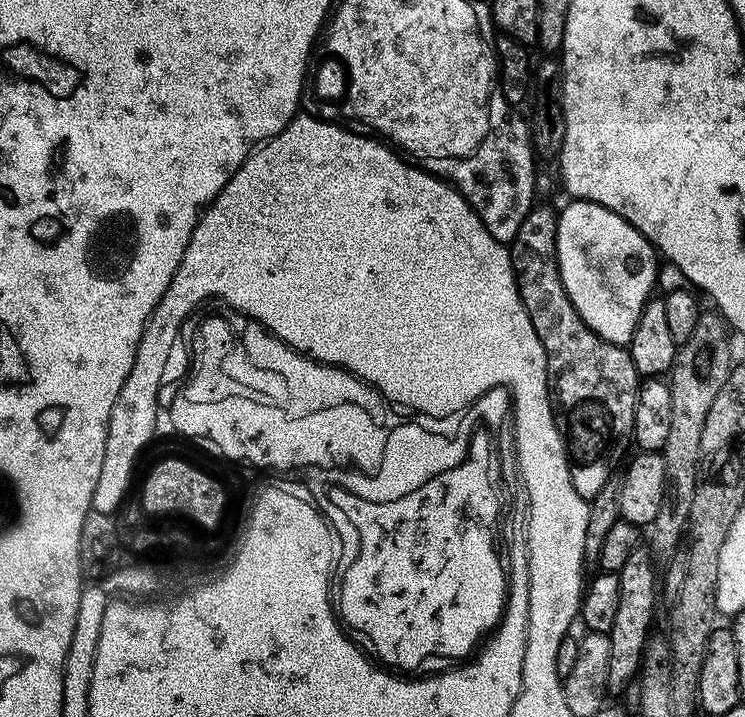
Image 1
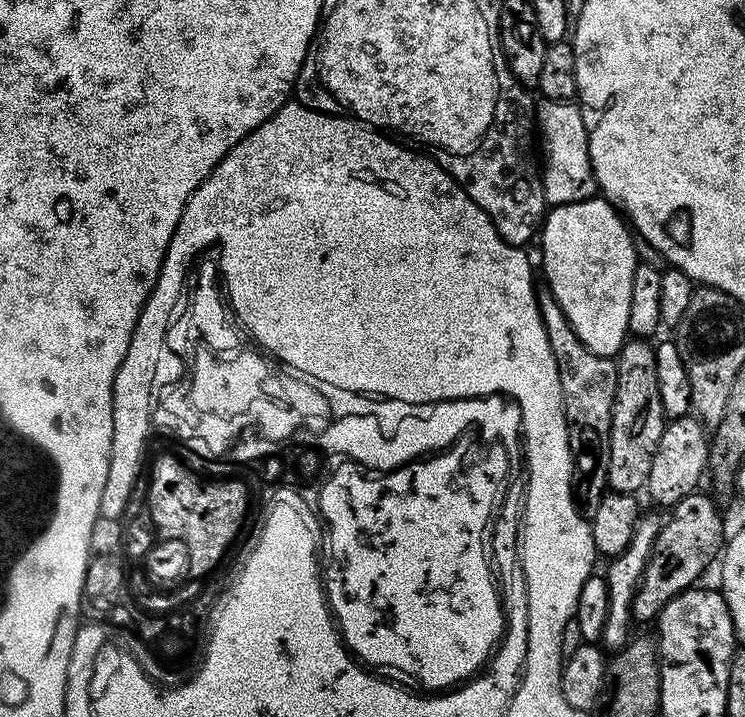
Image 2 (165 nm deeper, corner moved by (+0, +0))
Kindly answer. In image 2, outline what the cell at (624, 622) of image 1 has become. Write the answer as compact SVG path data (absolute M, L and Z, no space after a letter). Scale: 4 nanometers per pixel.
M704 490L691 492L682 502L673 504L666 519L660 525L660 533L652 547L646 570L636 588L632 603L632 619L655 621L660 611L680 592L687 592L696 580L721 555L726 544L724 520L716 504Z

